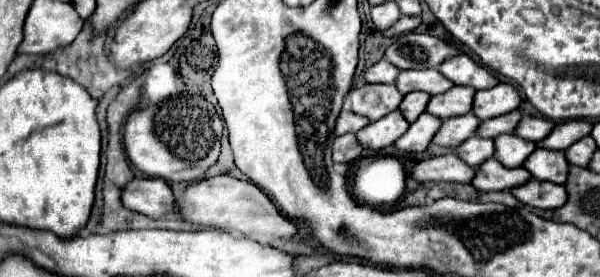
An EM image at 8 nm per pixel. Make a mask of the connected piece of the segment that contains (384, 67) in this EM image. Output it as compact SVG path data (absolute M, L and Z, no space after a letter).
M379 60L365 72L367 82L377 82L377 84L395 84L399 76L399 70L389 62L389 60Z

